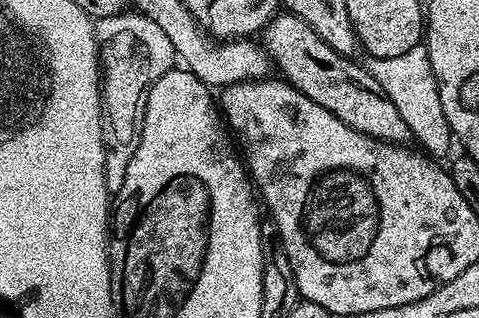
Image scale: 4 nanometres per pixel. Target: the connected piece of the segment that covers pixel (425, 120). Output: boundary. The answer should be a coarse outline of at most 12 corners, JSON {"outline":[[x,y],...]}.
{"outline":[[425,43],[364,67],[408,122],[413,143],[449,157],[444,118]]}

